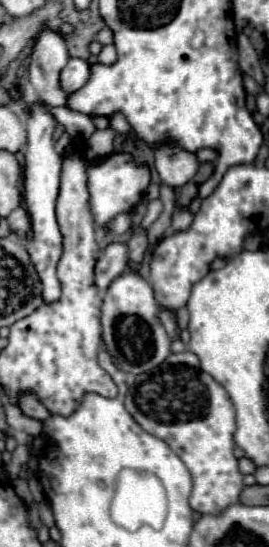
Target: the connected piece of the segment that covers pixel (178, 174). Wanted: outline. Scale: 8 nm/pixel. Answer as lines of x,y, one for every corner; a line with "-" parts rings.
169,144
155,150
155,168
159,172
161,184
169,188
181,188
193,180
199,164
195,160
195,154

